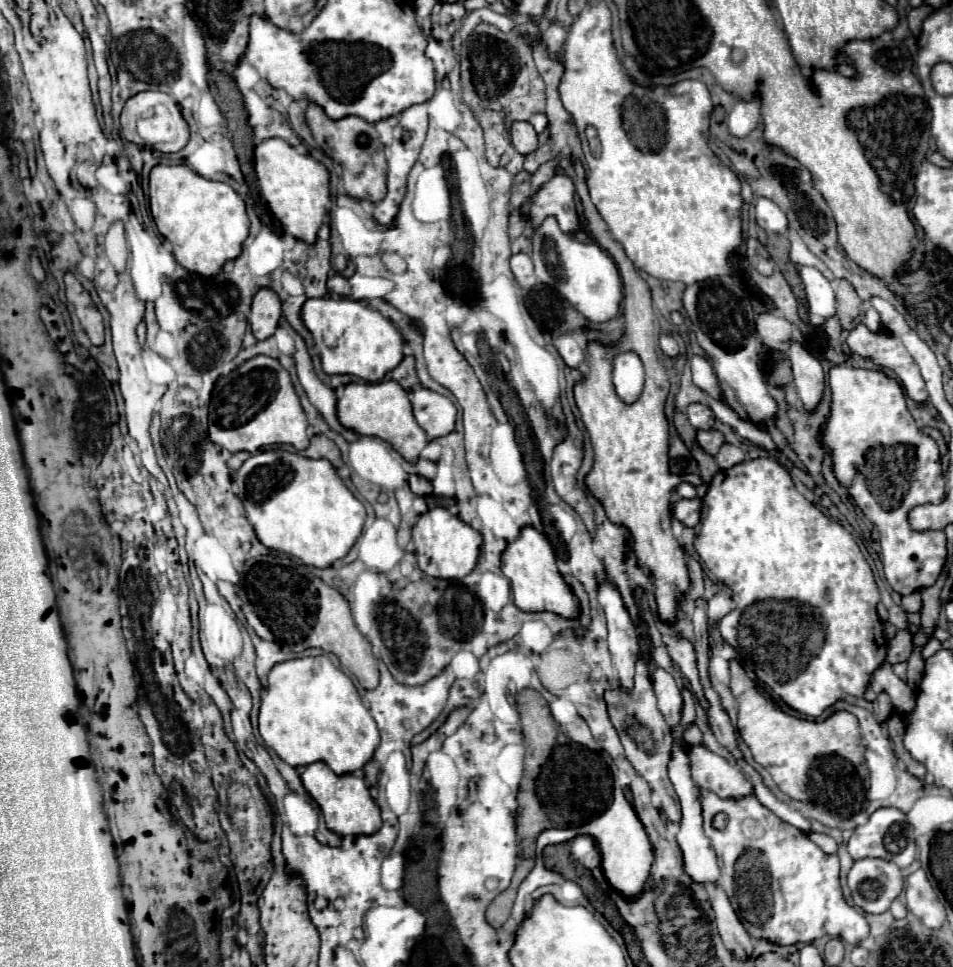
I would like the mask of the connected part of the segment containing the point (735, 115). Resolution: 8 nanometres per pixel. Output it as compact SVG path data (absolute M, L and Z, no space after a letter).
M739 99L733 111L729 113L727 129L729 129L729 135L743 139L757 127L757 123L759 123L759 103Z

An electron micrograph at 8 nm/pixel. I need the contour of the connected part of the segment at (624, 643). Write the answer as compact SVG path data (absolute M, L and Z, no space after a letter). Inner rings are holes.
M613 583L599 587L599 603L607 615L609 651L613 655L613 663L617 667L621 687L625 691L631 691L635 677L635 663L639 659L639 635Z

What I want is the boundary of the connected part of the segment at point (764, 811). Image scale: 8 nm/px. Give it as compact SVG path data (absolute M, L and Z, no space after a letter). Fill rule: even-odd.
M705 793L701 799L703 807L703 829L711 839L711 845L719 859L721 869L721 887L725 889L735 913L739 915L745 931L753 939L767 939L775 945L795 945L795 943L811 943L821 939L823 935L839 937L851 945L859 945L869 937L867 919L857 913L843 899L843 891L839 885L839 857L823 853L803 831L781 821L767 807L763 807L757 797L745 797L741 801L725 801L715 793ZM715 813L727 815L727 827L717 831L711 827L711 819Z

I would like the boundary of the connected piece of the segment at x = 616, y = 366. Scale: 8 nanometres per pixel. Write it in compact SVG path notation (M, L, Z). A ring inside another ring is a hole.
M621 351L613 357L613 385L623 403L635 403L643 391L643 383L643 363L637 353Z

